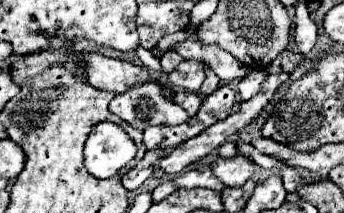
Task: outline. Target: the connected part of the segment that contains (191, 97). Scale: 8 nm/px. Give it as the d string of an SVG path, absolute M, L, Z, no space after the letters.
M179 91L179 93L175 93L173 101L175 101L177 105L181 105L181 107L189 113L189 117L197 115L197 111L199 111L199 107L201 107L201 103L203 103L203 101L199 99L199 95L195 95L195 93L187 93L187 91Z

